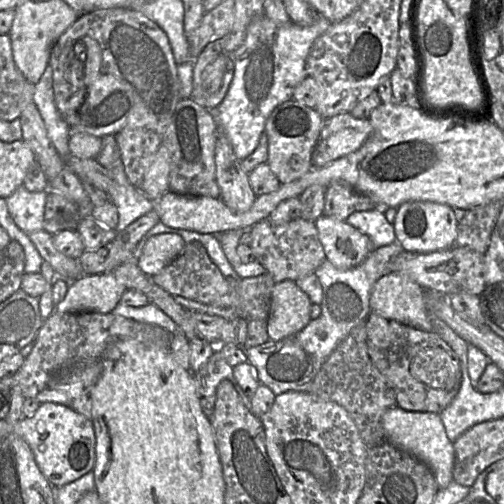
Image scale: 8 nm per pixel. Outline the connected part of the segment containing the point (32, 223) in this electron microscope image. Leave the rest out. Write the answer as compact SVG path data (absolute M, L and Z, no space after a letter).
M23 185L5 198L15 224L27 235L43 230L48 192L30 192Z

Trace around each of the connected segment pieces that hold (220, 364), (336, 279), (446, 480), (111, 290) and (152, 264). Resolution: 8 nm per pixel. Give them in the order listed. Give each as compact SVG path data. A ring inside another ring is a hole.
M220 348L215 349L205 365L198 372L193 373L193 378L201 409L209 420L214 413L217 386L223 380L233 384L242 403L251 410L250 398L237 383L233 368L224 359Z
M395 241L388 246L373 249L362 263L350 269L339 269L329 260L324 260L315 271L323 289L319 318L310 320L303 330L281 341L269 339L264 344L244 349L247 362L256 369L255 376L260 384L268 387L276 396L291 391L309 392L315 376L329 355L353 328L366 322L371 312L369 299L375 282L391 273L391 260L403 250Z
M399 406L389 409L382 418L387 440L395 447L427 464L435 475L440 489L453 481L454 447L447 437L443 422L437 413L406 411Z
M112 272L84 276L70 282L65 297L54 306L54 312L109 313L126 290Z
M163 233L152 236L145 244L137 265L148 277L158 274L184 249L186 243L177 234Z

